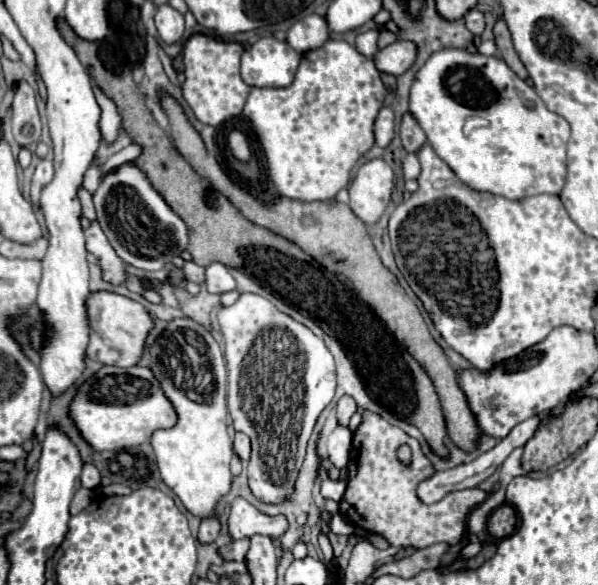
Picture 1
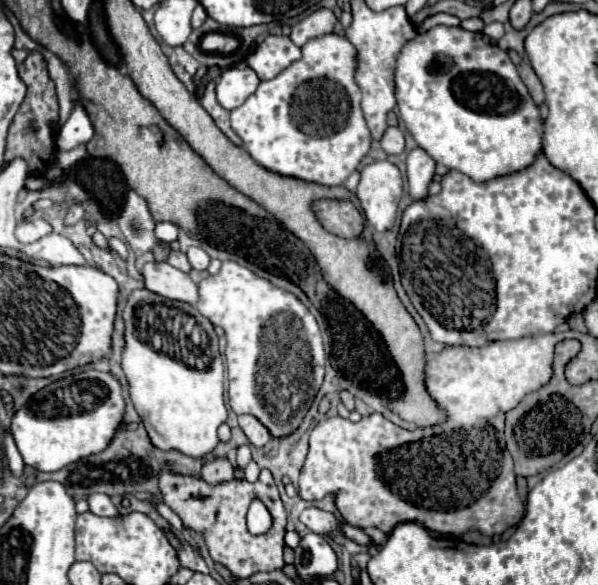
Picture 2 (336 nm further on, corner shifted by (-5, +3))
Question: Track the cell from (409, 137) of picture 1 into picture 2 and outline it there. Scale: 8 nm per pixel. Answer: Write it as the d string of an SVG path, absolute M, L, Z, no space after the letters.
M416 148L408 154L408 186L412 200L424 200L428 196L428 186L436 174L436 162L422 150Z

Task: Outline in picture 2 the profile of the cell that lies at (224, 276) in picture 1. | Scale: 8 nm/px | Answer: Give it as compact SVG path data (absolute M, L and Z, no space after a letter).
M188 248L186 256L188 256L192 268L196 268L196 270L206 270L210 264L210 256L202 248Z

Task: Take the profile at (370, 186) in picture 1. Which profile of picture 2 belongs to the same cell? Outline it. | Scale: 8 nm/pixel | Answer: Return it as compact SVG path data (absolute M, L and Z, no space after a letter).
M384 160L372 162L362 168L362 178L356 188L356 196L362 204L366 220L380 232L388 230L396 220L398 200L402 196L400 170Z

